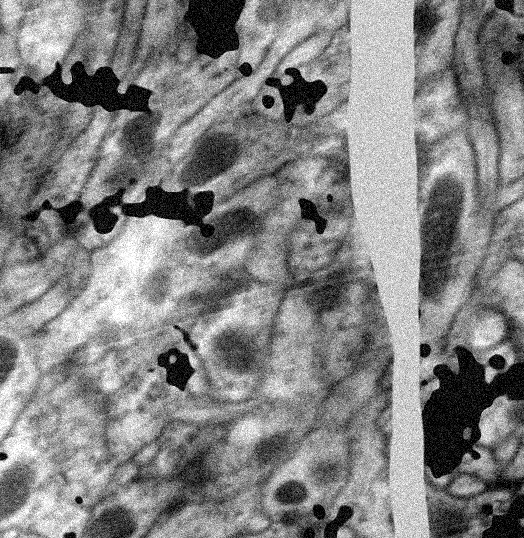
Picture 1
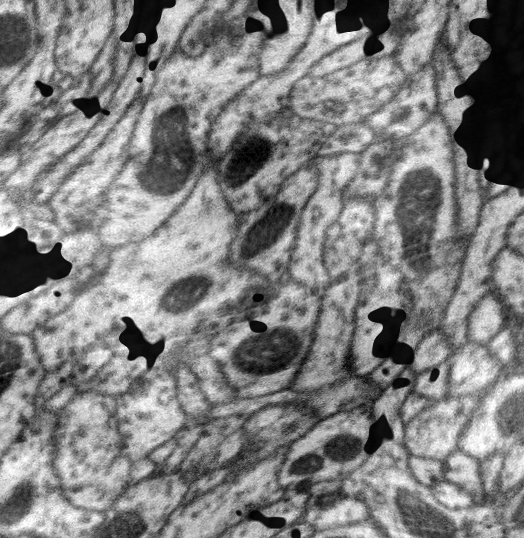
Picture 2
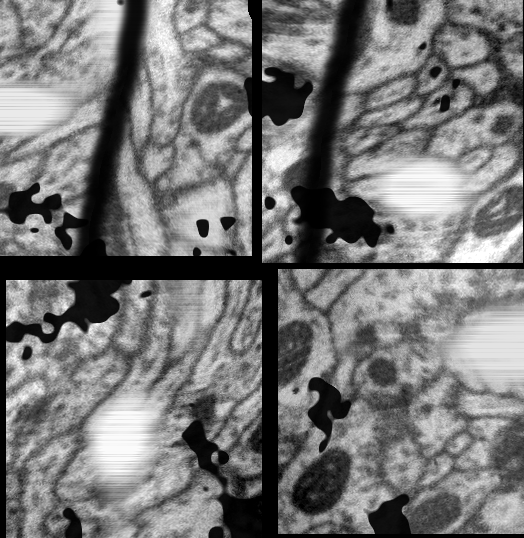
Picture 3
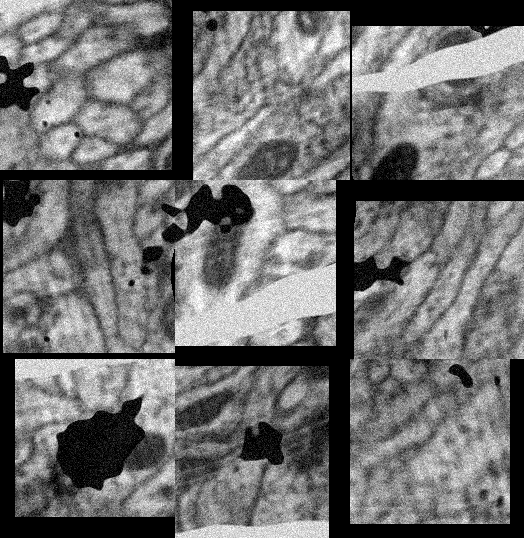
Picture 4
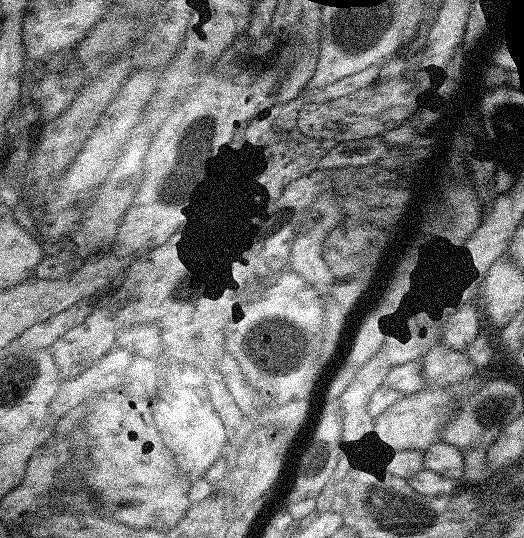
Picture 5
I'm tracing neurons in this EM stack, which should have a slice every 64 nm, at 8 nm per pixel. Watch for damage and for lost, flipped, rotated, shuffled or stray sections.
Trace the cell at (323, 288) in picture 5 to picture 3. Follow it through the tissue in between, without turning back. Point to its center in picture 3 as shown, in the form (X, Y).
(75, 160)

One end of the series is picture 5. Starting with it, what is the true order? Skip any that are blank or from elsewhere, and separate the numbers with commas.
5, 2, 1, 3, 4

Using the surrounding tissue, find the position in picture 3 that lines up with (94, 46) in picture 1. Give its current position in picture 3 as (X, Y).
(148, 337)

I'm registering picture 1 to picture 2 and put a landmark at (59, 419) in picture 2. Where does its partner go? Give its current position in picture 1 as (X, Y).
(51, 416)

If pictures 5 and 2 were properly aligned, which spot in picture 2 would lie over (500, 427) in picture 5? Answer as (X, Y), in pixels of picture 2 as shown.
(518, 434)

